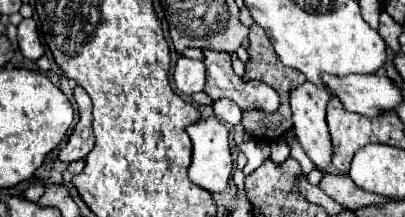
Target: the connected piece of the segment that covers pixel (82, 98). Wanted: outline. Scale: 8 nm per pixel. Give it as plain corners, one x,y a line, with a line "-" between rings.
81,86
75,88
75,102
77,102
77,110
79,110
79,122
75,124
65,148
61,148
61,152
59,152
59,160
65,164
85,158
95,146
95,136
93,136
93,126
91,126
91,122
93,122
91,98
87,96
87,92

